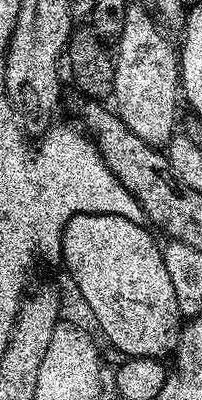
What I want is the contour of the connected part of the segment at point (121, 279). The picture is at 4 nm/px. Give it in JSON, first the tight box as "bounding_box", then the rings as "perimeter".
{"bounding_box":[61,213,182,359],"perimeter":[[[79,213],[63,230],[61,259],[107,340],[125,357],[161,359],[176,349],[182,315],[170,272],[166,269],[163,249],[143,226],[143,223],[113,214]]]}

